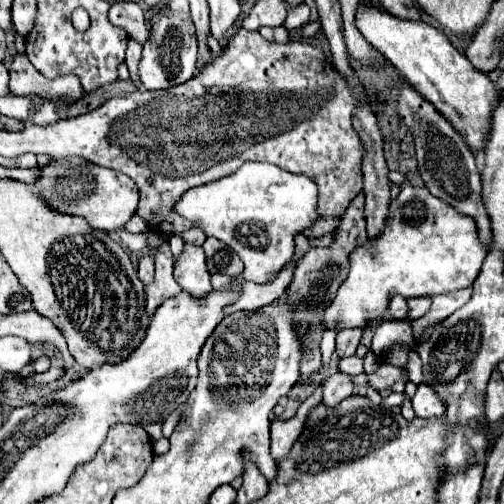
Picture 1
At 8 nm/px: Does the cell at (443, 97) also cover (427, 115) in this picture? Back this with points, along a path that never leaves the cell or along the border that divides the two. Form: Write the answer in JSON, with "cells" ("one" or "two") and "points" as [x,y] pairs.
{"cells":"two","points":[[412,87],[423,98],[426,98],[452,124],[452,127],[455,127],[457,132],[462,134],[468,147],[472,149]]}

